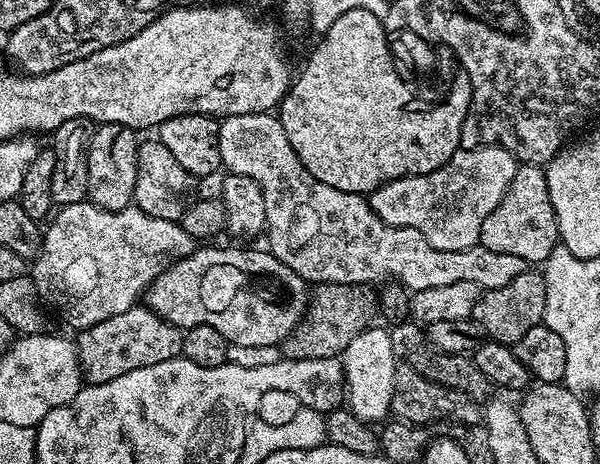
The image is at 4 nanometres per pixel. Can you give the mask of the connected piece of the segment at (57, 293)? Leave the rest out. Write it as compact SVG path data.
M90 201L70 204L67 207L60 206L47 225L43 231L43 247L30 264L29 276L35 282L42 302L48 308L56 307L60 317L69 326L75 327L74 329L92 327L136 306L161 272L175 260L184 259L197 247L196 240L192 239L189 233L185 233L185 229L179 226L178 222L149 217L149 213L134 205L120 211L106 211Z

